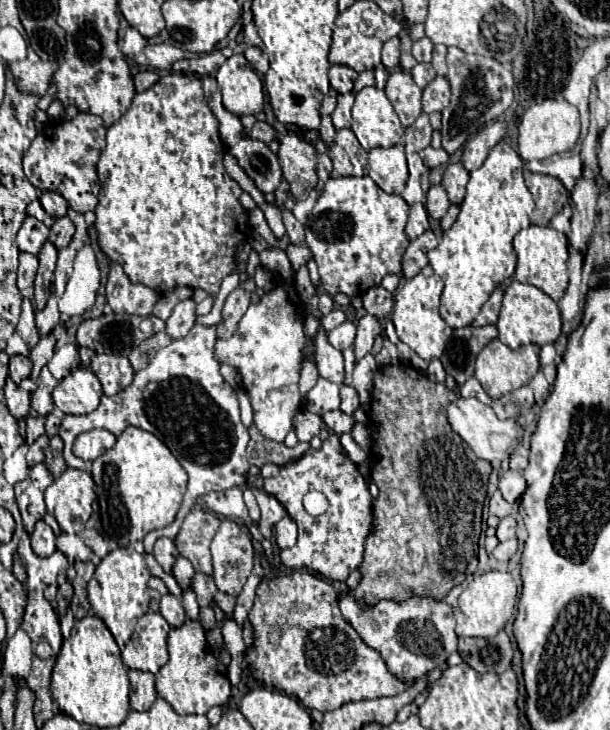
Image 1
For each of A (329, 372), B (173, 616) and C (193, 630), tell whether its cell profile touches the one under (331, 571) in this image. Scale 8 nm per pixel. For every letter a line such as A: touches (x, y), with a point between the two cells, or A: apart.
A: apart
B: apart
C: apart

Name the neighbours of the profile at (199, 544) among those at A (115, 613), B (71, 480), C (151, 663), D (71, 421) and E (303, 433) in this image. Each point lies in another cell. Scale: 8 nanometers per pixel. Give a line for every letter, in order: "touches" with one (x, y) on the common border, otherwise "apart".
A: apart
B: apart
C: apart
D: touches (183, 521)
E: apart

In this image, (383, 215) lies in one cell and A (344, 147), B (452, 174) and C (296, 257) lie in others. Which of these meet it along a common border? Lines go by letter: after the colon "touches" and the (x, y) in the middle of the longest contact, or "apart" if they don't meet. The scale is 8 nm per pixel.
A: touches (349, 176)
B: apart
C: touches (308, 249)

